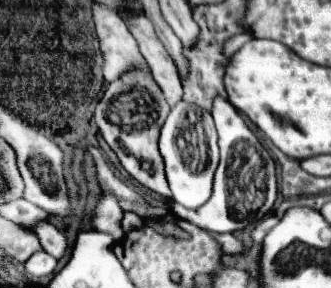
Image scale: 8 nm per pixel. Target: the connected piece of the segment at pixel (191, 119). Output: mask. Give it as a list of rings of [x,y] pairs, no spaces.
[[[178,101],[160,129],[158,141],[160,155],[164,157],[164,173],[172,191],[172,199],[188,209],[202,207],[212,193],[212,179],[218,167],[218,135],[212,115],[198,105]]]

